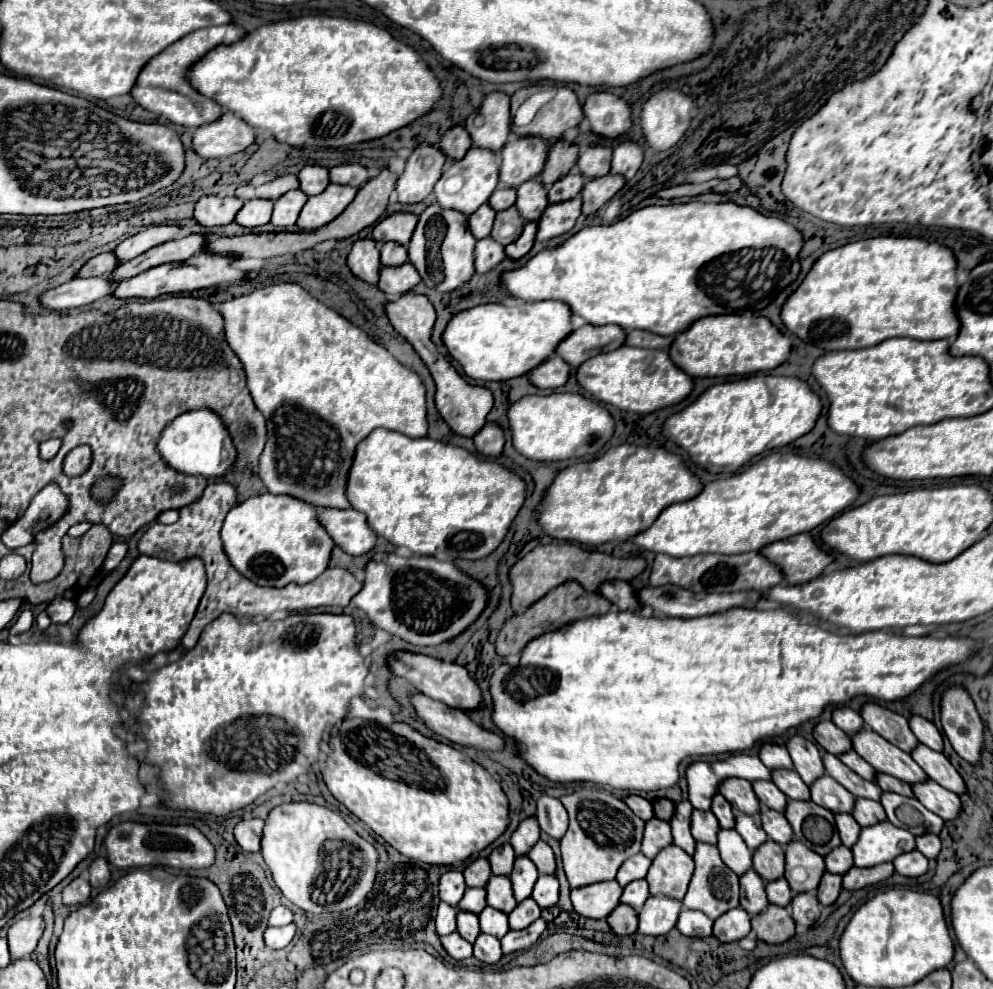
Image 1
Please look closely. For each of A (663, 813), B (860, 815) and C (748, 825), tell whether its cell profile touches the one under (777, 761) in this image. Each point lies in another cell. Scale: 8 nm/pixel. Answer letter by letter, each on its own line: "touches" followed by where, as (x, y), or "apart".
A: apart
B: apart
C: apart

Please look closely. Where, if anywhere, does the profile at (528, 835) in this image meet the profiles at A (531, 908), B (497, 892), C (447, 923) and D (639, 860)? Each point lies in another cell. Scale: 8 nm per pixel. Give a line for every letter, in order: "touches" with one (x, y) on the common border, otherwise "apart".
A: apart
B: apart
C: apart
D: apart

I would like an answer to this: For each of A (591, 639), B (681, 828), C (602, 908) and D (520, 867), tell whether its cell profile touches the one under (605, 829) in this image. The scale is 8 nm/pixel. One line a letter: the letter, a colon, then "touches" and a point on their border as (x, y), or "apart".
A: touches (600, 786)
B: apart
C: touches (593, 883)
D: apart

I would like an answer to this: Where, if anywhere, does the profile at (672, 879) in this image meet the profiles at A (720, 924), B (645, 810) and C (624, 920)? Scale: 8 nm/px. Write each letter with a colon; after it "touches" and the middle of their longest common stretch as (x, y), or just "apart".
A: apart
B: apart
C: apart

